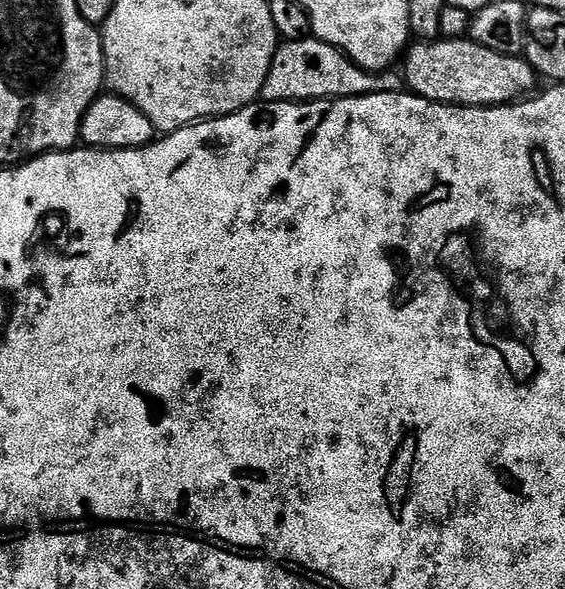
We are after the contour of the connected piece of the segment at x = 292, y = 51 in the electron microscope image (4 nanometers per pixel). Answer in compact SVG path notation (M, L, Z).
M287 40L279 43L274 52L268 78L262 87L261 99L266 102L305 102L329 100L339 96L367 96L370 92L401 92L404 80L394 70L368 72L355 60L350 60L338 48L328 42L309 40Z

